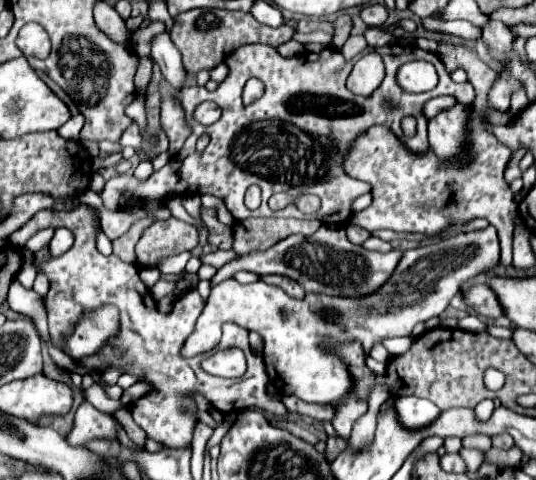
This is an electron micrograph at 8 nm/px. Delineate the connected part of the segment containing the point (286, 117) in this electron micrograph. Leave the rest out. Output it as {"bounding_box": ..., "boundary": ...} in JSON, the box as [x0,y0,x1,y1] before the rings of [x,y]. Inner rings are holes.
{"bounding_box":[99,45,475,227],"boundary":[[[241,45],[227,59],[229,67],[227,79],[209,93],[205,87],[185,87],[179,91],[179,101],[185,107],[187,121],[191,121],[191,137],[185,141],[183,149],[177,155],[175,163],[167,163],[159,171],[155,171],[149,179],[139,181],[135,175],[117,175],[109,179],[99,193],[105,209],[121,211],[121,195],[129,193],[139,203],[159,203],[169,195],[193,195],[193,193],[209,193],[225,201],[225,207],[237,221],[245,221],[249,217],[265,217],[267,199],[271,193],[285,191],[291,197],[301,197],[305,193],[313,193],[321,199],[321,209],[315,215],[301,213],[295,205],[287,205],[283,211],[271,213],[267,217],[295,217],[295,219],[317,219],[321,223],[329,223],[335,227],[347,227],[351,221],[351,203],[371,191],[371,185],[359,179],[353,179],[343,169],[343,157],[349,151],[349,145],[363,135],[373,125],[387,125],[397,135],[401,143],[411,153],[423,155],[429,149],[427,139],[427,117],[423,115],[423,105],[437,95],[452,95],[458,98],[459,104],[470,105],[475,99],[475,89],[468,81],[455,83],[443,61],[429,51],[419,47],[403,47],[403,45],[385,45],[377,49],[365,49],[355,55],[351,61],[345,61],[343,55],[335,49],[325,49],[321,53],[301,53],[291,59],[283,59],[275,47],[269,45]],[[369,51],[377,51],[385,63],[385,79],[371,95],[361,97],[353,95],[345,87],[345,79],[355,61],[359,61]],[[413,59],[431,61],[439,77],[437,87],[427,93],[405,93],[399,89],[395,81],[395,65],[403,65]],[[257,77],[265,83],[265,95],[251,105],[241,103],[241,91],[247,79]],[[203,101],[213,101],[223,111],[223,117],[213,125],[201,125],[193,119],[195,107]],[[405,115],[413,115],[417,119],[417,135],[405,137],[401,131],[401,119]],[[201,135],[209,135],[209,145],[203,155],[197,155],[195,143]],[[259,185],[263,193],[263,203],[257,211],[251,211],[243,203],[243,195],[247,187]]]}

